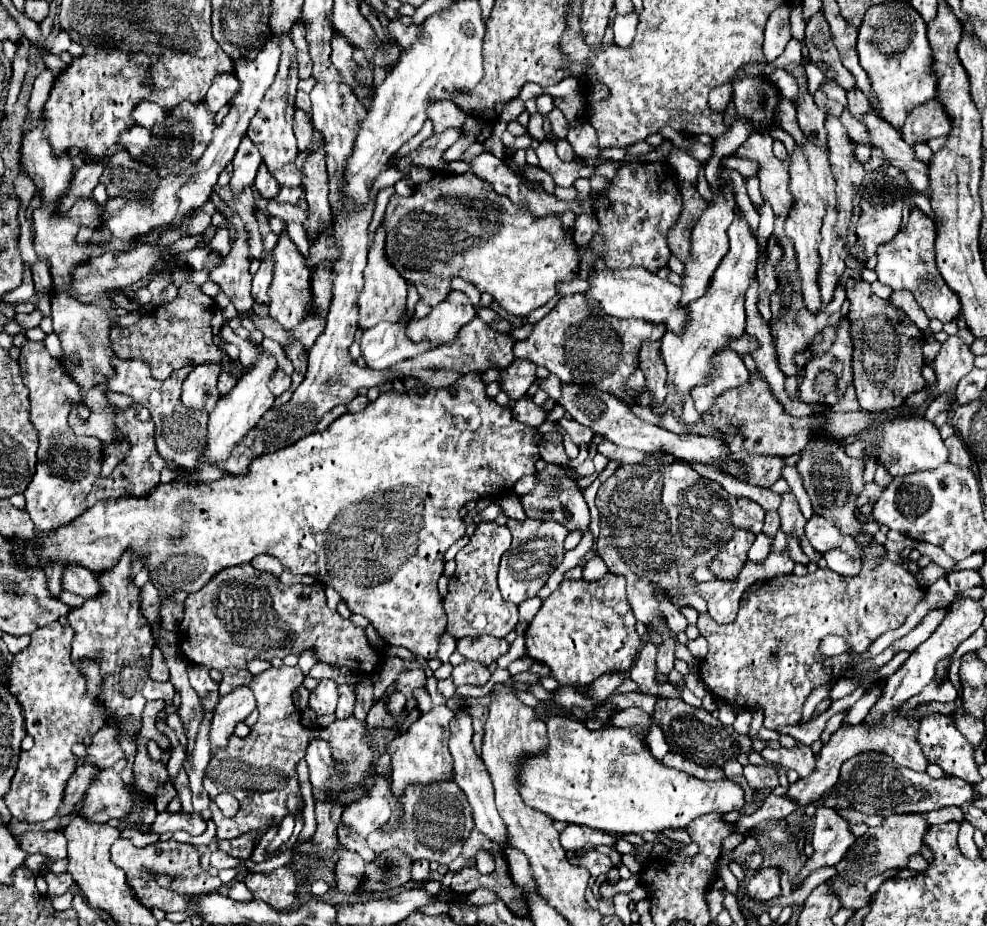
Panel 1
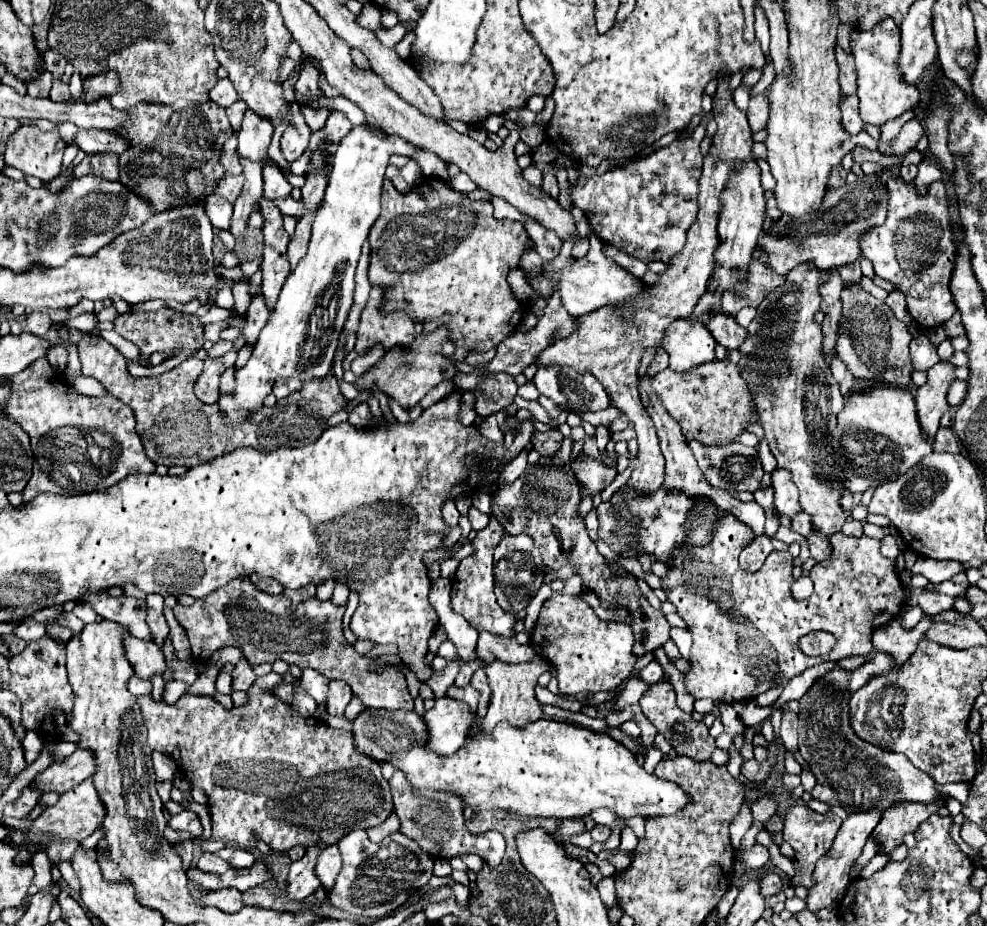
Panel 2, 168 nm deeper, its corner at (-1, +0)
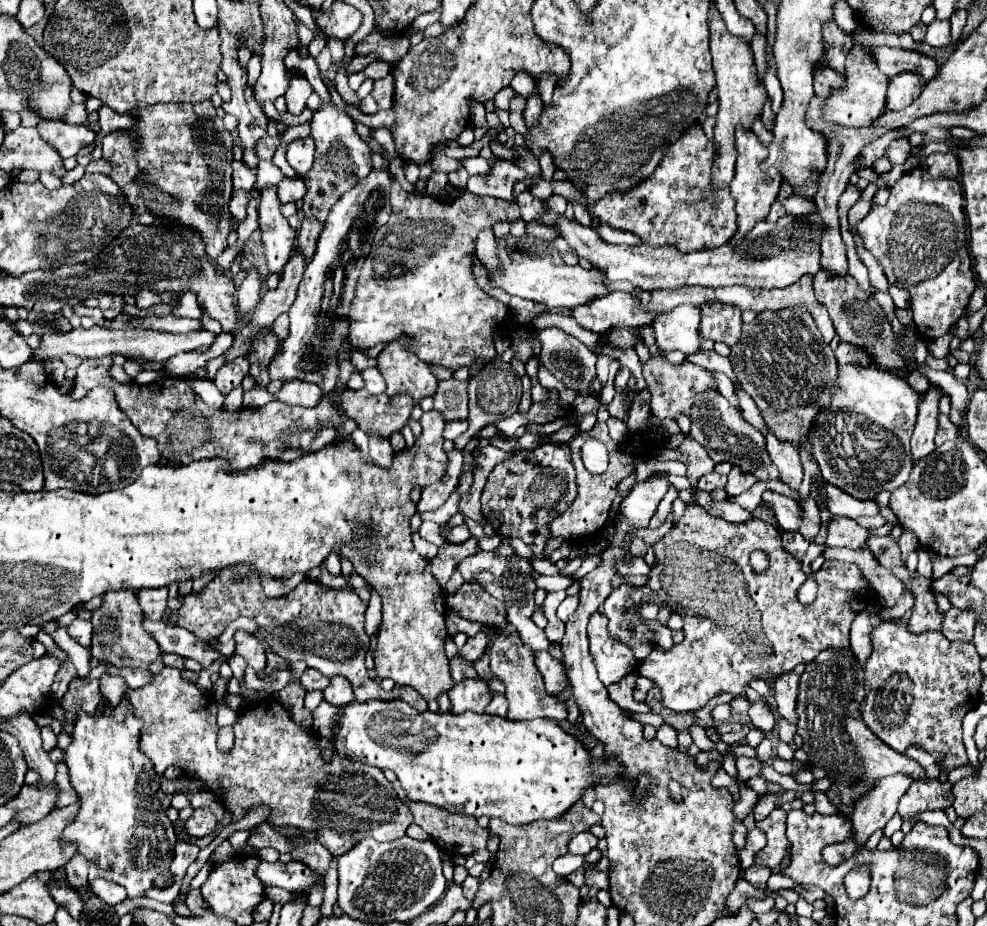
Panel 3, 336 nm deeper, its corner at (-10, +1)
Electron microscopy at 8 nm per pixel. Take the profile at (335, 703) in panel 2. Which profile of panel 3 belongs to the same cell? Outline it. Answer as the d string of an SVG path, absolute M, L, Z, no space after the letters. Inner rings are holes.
M332 676L330 684L324 688L324 700L338 708L352 702L354 696L352 696L352 688L350 688L348 680L344 680L342 676Z

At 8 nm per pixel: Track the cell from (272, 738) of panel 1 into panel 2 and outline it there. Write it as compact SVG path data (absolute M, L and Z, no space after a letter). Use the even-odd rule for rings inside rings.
M267 673L263 677L257 677L255 683L249 687L247 695L249 695L249 703L245 707L235 707L233 711L225 711L225 707L213 699L213 697L199 697L199 695L189 695L185 693L175 705L165 705L165 703L157 703L151 697L139 697L139 705L141 705L141 713L143 713L143 721L147 727L147 743L151 749L161 751L169 757L175 759L175 763L179 765L179 769L185 773L185 777L189 779L189 783L193 787L203 789L209 795L209 813L213 819L213 837L215 839L223 839L229 845L253 851L257 849L257 841L267 843L273 851L289 851L295 845L303 845L303 847L311 847L311 845L333 845L339 841L339 837L343 837L345 833L349 833L351 829L361 829L361 827L375 827L379 823L385 821L385 817L391 813L393 809L393 801L391 801L391 791L389 791L389 783L383 779L381 775L381 765L367 757L365 753L359 753L355 747L355 737L351 731L345 729L333 729L329 725L325 725L323 721L315 719L315 717L301 717L291 705L283 703L273 691L279 683L283 683L283 675L279 673Z

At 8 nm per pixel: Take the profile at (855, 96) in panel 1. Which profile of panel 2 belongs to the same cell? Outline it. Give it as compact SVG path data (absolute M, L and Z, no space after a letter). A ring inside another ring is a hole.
M837 49L837 61L839 61L841 91L845 95L855 95L857 93L857 71L853 65L853 57L849 53L843 53L843 49Z

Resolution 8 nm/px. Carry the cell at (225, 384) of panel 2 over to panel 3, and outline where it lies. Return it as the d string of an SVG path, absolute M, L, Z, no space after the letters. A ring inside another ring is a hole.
M234 388L228 396L226 396L226 402L224 402L224 408L230 410L230 412L236 412L242 408L242 388Z

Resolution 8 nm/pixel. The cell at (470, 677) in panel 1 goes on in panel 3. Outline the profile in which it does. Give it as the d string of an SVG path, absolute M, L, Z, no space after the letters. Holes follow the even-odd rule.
M494 692L494 698L492 702L486 706L486 714L496 714L496 716L506 716L506 710L508 710L508 700L502 696L502 694L496 694Z

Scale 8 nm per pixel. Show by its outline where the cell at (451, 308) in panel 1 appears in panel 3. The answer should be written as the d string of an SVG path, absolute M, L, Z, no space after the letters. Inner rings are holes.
M344 390L340 394L340 410L344 416L352 418L358 428L366 434L376 434L388 438L394 432L400 432L402 426L410 418L410 410L414 404L408 404L404 396L396 400L396 404L388 404L388 396L368 396L362 390Z

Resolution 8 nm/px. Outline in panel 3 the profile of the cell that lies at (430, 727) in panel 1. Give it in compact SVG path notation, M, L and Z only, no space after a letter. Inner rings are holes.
M462 680L448 692L452 712L484 712L492 700L492 690L484 680Z

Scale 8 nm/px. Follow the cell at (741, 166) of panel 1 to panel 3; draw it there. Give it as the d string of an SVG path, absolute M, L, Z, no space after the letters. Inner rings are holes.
M790 196L786 202L782 202L786 212L792 214L792 216L802 216L802 214L810 214L810 212L816 212L816 206L812 202L806 202L804 198L798 198L798 196Z

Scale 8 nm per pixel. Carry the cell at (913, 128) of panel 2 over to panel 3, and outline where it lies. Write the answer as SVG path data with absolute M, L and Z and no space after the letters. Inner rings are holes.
M898 138L886 148L886 156L892 164L904 164L906 158L910 156L910 144L908 138Z

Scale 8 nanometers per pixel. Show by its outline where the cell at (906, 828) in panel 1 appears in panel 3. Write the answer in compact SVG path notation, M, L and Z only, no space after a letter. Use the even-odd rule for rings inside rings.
M938 778L914 780L910 790L902 796L898 814L904 820L912 820L914 814L924 810L946 810L952 806L952 784L940 782Z

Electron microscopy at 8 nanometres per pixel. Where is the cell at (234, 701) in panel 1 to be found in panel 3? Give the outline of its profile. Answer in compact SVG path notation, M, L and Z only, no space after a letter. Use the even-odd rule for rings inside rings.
M238 630L234 634L234 640L236 640L236 654L246 658L248 666L252 666L252 668L266 668L264 646L260 644L260 640L254 634Z

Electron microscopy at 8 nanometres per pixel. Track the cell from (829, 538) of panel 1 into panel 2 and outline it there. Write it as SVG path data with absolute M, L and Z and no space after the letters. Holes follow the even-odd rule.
M797 513L791 521L793 521L791 531L797 531L797 533L801 533L801 535L809 535L809 533L815 531L815 527L813 527L813 523L811 523L811 517L809 517L807 513Z

